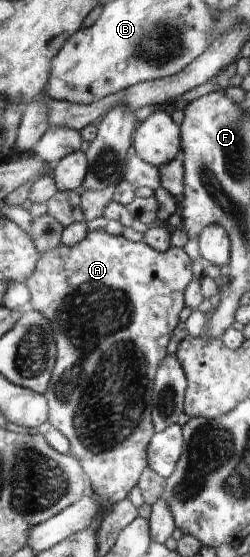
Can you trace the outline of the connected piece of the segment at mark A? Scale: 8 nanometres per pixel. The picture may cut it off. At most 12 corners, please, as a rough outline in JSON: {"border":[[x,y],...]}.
{"border":[[89,230],[25,282],[91,496],[149,464],[182,247]]}

